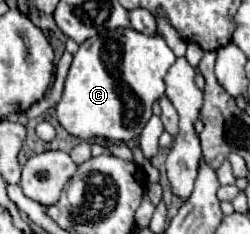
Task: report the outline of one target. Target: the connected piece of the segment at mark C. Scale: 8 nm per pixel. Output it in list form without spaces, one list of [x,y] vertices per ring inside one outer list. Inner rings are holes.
[[[126,27],[86,39],[74,53],[64,95],[56,105],[60,125],[84,141],[130,141],[138,137],[152,117],[152,103],[164,95],[164,75],[174,61],[176,55],[160,33],[150,37]]]

